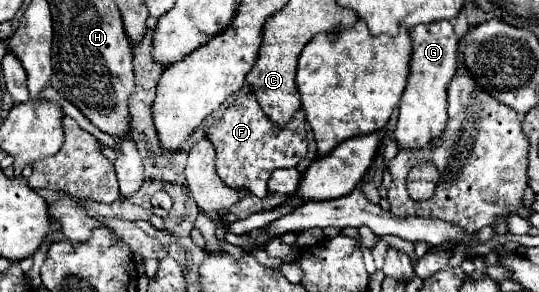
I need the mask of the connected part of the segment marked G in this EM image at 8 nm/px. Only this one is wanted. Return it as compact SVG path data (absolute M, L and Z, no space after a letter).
M447 20L419 24L419 28L411 28L409 36L413 40L413 56L409 60L407 88L399 102L395 140L401 148L423 148L433 136L441 136L447 124L447 84L457 70L459 38Z

